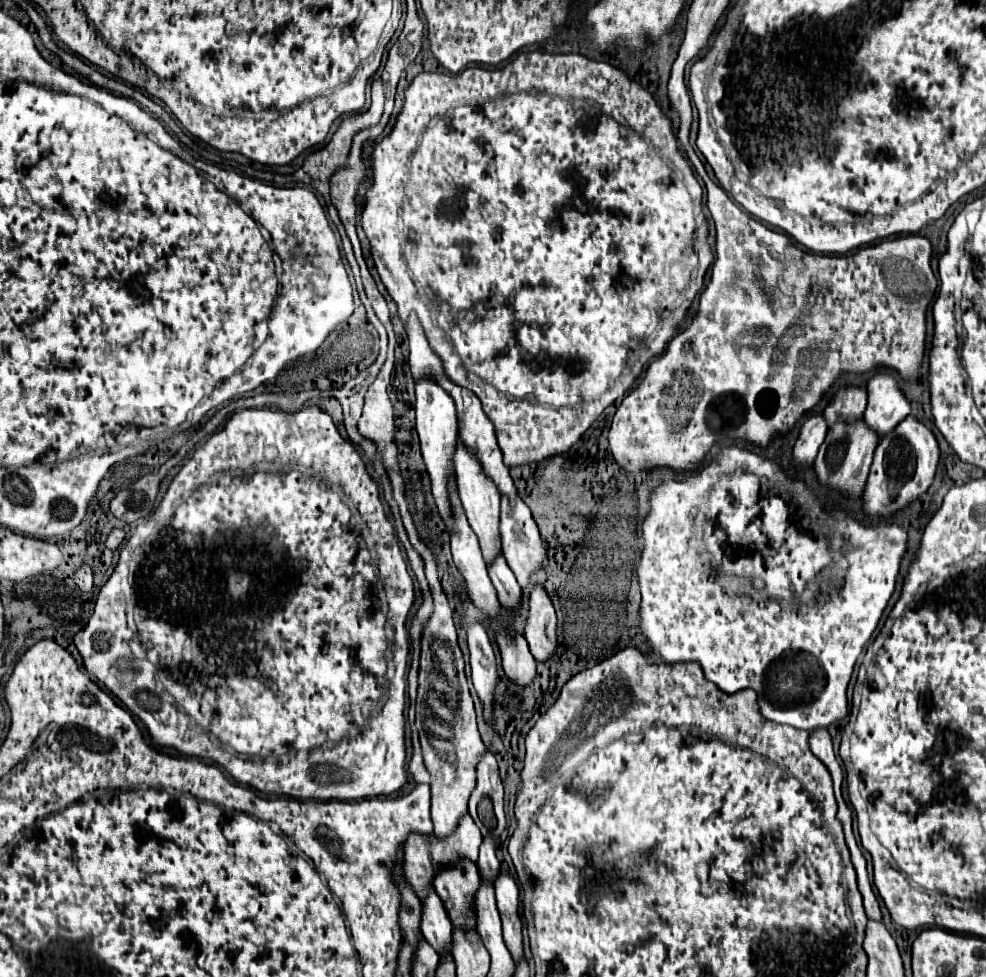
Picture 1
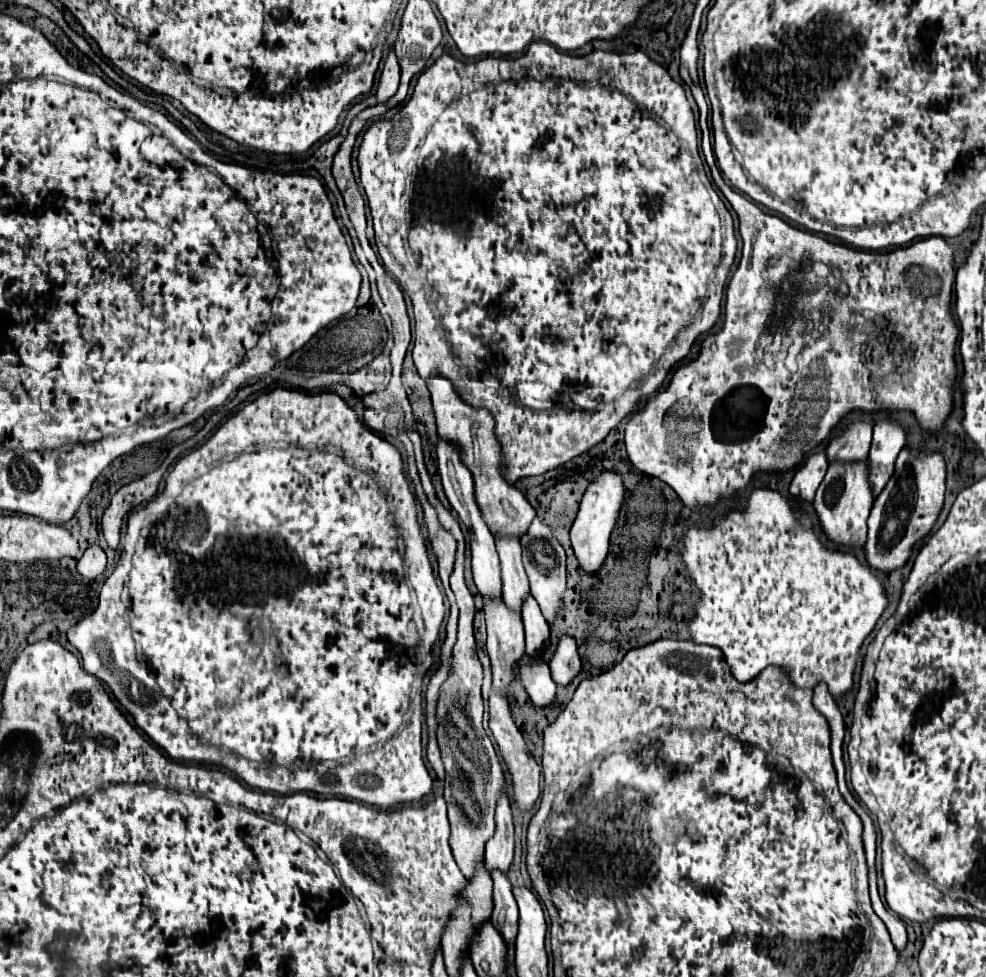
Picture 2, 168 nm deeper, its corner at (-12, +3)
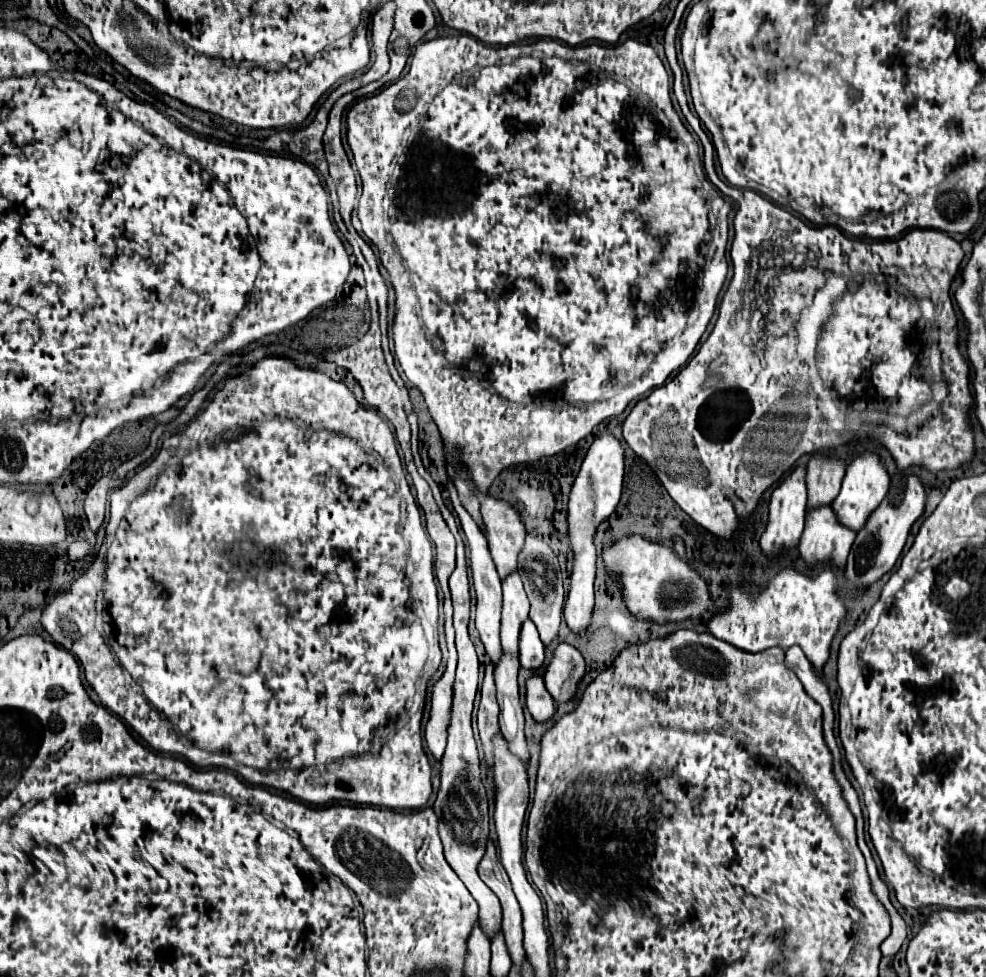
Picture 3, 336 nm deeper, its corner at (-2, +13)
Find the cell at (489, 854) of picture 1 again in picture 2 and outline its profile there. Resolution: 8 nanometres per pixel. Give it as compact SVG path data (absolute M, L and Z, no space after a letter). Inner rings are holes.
M495 873L493 877L493 899L495 899L495 909L491 921L495 921L495 929L501 931L503 939L511 939L515 943L515 935L519 929L519 911L515 897L511 893L511 883L505 875Z

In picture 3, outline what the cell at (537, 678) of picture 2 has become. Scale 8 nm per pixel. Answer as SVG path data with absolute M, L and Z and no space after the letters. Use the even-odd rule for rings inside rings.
M537 673L525 681L525 703L535 721L547 721L555 713L555 701L543 683L543 677Z

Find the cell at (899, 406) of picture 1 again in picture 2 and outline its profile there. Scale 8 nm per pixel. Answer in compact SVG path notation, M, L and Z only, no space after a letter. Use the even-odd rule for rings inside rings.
M879 421L873 427L873 443L871 443L871 451L869 451L869 483L871 483L871 493L877 495L883 491L883 487L887 485L887 481L891 479L893 471L895 471L895 459L899 455L899 451L905 445L905 431L895 423L895 421Z

